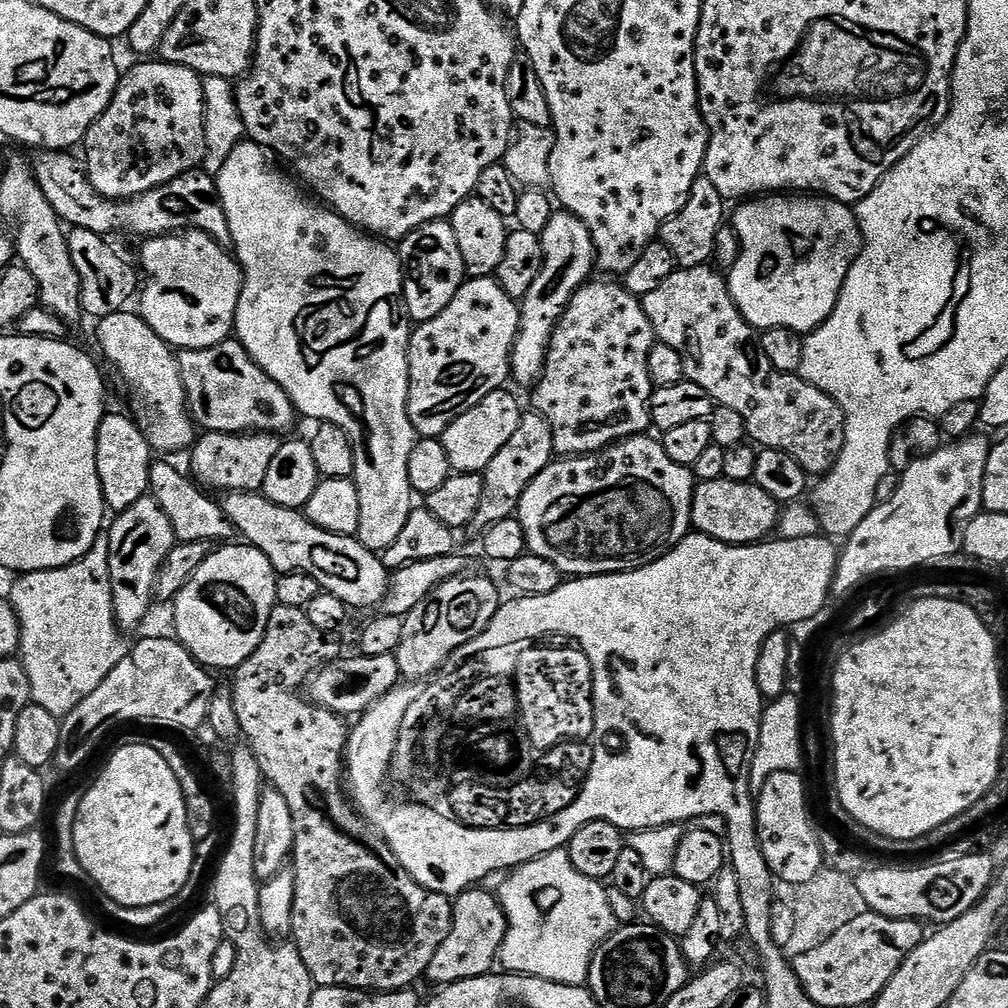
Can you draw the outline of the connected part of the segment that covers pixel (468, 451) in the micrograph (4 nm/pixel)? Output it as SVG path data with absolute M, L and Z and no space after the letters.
M501 390L486 394L478 406L466 410L438 437L440 445L446 450L446 458L450 458L453 473L474 472L483 473L484 469L494 462L494 454L510 442L514 430L518 430L518 422L522 415L522 407L516 401L516 396L509 390Z

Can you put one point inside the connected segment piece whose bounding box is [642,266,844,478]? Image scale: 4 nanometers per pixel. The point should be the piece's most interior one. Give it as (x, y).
(693, 310)

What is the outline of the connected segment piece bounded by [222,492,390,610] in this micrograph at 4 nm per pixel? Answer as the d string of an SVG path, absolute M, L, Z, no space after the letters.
M255 492L223 493L222 507L237 533L252 547L262 550L277 573L299 570L310 574L323 591L334 594L334 598L342 598L352 610L375 609L388 593L389 569L384 567L377 553L366 550L355 536L330 534L314 526L303 511L283 508Z

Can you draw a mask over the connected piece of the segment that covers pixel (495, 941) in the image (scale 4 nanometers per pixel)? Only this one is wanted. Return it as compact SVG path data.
M473 886L455 897L452 905L452 929L446 942L438 946L426 973L436 986L453 984L466 978L487 976L497 967L500 947L506 938L508 919L495 891L487 892L484 886Z

